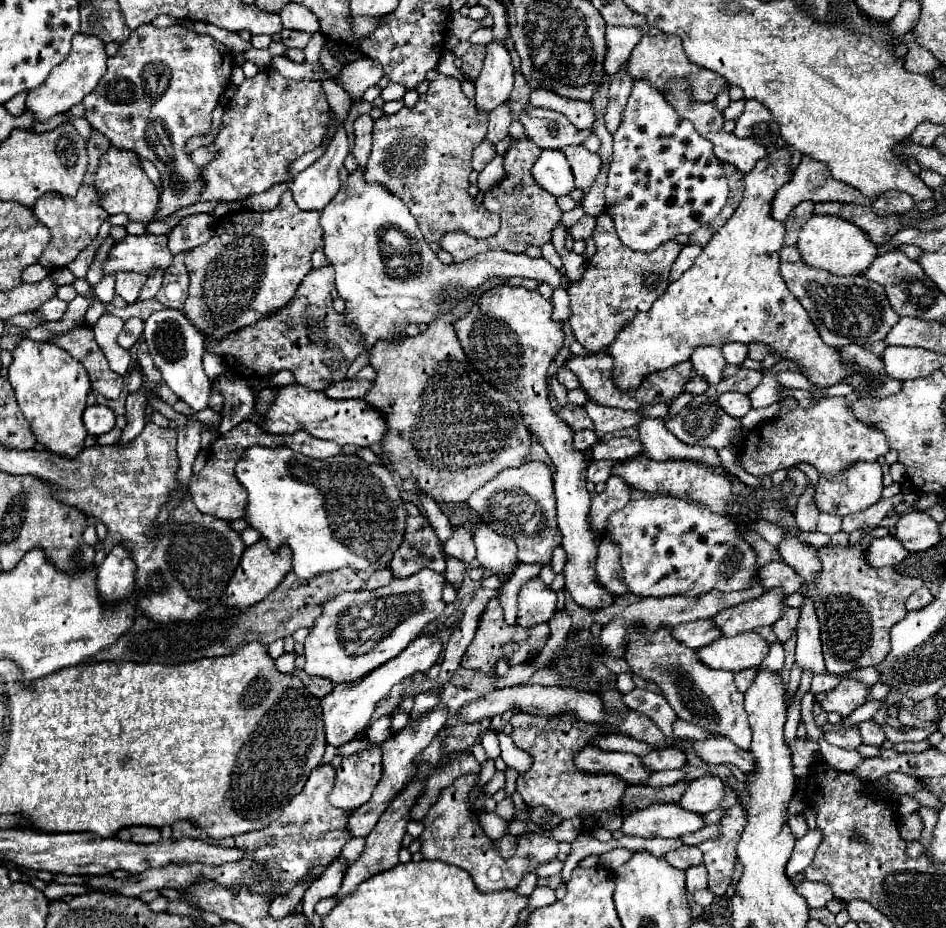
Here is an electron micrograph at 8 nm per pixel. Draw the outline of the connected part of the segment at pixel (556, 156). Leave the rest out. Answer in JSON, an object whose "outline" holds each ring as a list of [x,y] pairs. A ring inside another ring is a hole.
{"outline":[[[545,149],[539,161],[533,165],[533,177],[553,197],[569,195],[575,189],[571,167],[561,151]]]}

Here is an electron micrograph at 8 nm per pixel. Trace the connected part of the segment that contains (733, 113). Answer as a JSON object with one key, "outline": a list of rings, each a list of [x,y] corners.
{"outline":[[[741,99],[739,101],[731,101],[727,109],[723,112],[725,121],[734,120],[736,121],[744,110],[746,99]]]}

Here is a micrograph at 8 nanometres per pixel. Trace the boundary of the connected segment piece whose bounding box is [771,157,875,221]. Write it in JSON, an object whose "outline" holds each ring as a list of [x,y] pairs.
{"outline":[[[803,157],[795,175],[791,177],[791,181],[787,185],[783,185],[773,201],[771,201],[771,217],[777,219],[777,221],[785,221],[789,211],[799,205],[801,201],[813,201],[813,203],[819,203],[819,201],[835,201],[835,203],[861,203],[861,205],[871,205],[875,201],[875,197],[865,197],[861,191],[857,191],[855,187],[847,185],[847,183],[841,183],[841,181],[835,181],[829,173],[829,167],[825,163],[819,163],[819,161],[813,161],[811,157]]]}

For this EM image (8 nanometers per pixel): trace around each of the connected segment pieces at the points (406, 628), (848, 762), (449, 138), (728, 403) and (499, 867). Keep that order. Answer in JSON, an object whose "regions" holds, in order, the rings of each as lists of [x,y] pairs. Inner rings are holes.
{"regions":[[[[421,569],[407,579],[395,579],[387,587],[377,591],[355,591],[355,593],[341,593],[335,599],[329,599],[323,607],[323,615],[315,621],[309,637],[305,639],[305,667],[307,675],[317,675],[329,679],[333,685],[347,685],[353,681],[361,681],[361,677],[369,675],[379,665],[387,663],[389,659],[397,657],[411,641],[417,637],[431,621],[441,617],[445,603],[441,599],[445,587],[445,575],[433,569]],[[351,639],[355,639],[357,649],[351,647]]],[[[823,737],[819,739],[819,747],[821,747],[821,755],[827,761],[827,765],[831,765],[831,767],[835,767],[839,771],[853,771],[865,759],[857,751],[845,751],[845,749],[835,747],[835,745],[829,745]]],[[[437,75],[431,89],[419,95],[415,107],[403,107],[395,115],[383,115],[373,125],[373,151],[365,167],[365,181],[377,181],[397,195],[411,211],[427,243],[437,243],[449,231],[465,231],[475,239],[497,233],[501,219],[469,197],[471,153],[487,135],[487,113],[479,113],[475,101],[465,97],[459,81]]],[[[723,393],[717,401],[721,409],[735,419],[741,419],[751,411],[751,399],[749,395],[743,395],[743,393]]],[[[465,775],[465,777],[459,777],[451,787],[443,789],[443,793],[439,795],[439,801],[429,809],[427,817],[423,819],[425,831],[421,835],[421,853],[425,859],[443,861],[465,869],[479,891],[495,893],[495,891],[515,889],[525,875],[535,873],[539,865],[557,859],[559,843],[547,837],[543,831],[535,831],[532,835],[519,836],[514,857],[503,859],[495,851],[493,841],[485,835],[481,825],[469,819],[473,815],[473,809],[467,797],[469,797],[469,791],[475,787],[475,783],[477,783],[477,775]]]]}

